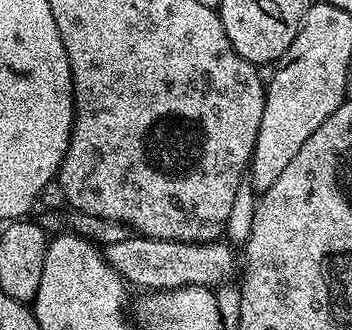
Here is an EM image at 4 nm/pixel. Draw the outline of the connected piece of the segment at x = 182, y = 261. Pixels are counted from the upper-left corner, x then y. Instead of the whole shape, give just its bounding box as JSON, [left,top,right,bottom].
[104,234,234,290]

